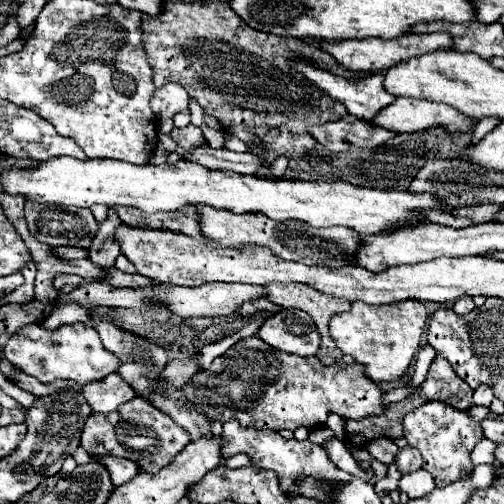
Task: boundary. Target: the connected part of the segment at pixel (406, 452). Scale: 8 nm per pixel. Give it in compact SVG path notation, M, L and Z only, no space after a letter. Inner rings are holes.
M405 446L397 452L395 456L395 464L397 468L407 474L407 472L413 472L413 470L419 470L421 468L421 456L419 456L419 450L411 448L411 446Z

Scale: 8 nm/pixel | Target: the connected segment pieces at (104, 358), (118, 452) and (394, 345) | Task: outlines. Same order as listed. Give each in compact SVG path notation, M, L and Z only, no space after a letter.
M39 322L27 324L9 338L3 354L13 366L21 368L29 376L35 376L43 384L51 384L57 378L67 378L77 384L99 382L117 372L121 366L121 360L113 352L105 350L99 334L83 324L67 324L57 330L45 330Z
M137 396L109 414L91 414L87 420L81 446L89 454L111 454L133 460L143 472L159 472L191 442L185 428L175 424L165 412L159 412L149 400Z
M417 300L383 304L379 308L369 304L351 304L349 312L337 314L329 322L329 334L343 354L349 354L357 364L365 366L367 378L373 382L391 382L407 372L413 356L419 352L425 322L427 308Z

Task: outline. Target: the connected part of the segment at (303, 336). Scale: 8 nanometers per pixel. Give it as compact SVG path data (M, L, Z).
M281 310L279 314L271 316L261 326L257 336L273 348L299 356L317 354L321 344L315 322L311 320L311 316L307 316L307 312L299 310Z

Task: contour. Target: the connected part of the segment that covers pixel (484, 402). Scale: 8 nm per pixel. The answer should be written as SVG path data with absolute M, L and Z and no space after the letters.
M479 386L477 390L475 390L475 394L473 394L473 404L475 406L491 406L491 402L493 402L493 392L491 392L491 388L487 388L487 386Z

